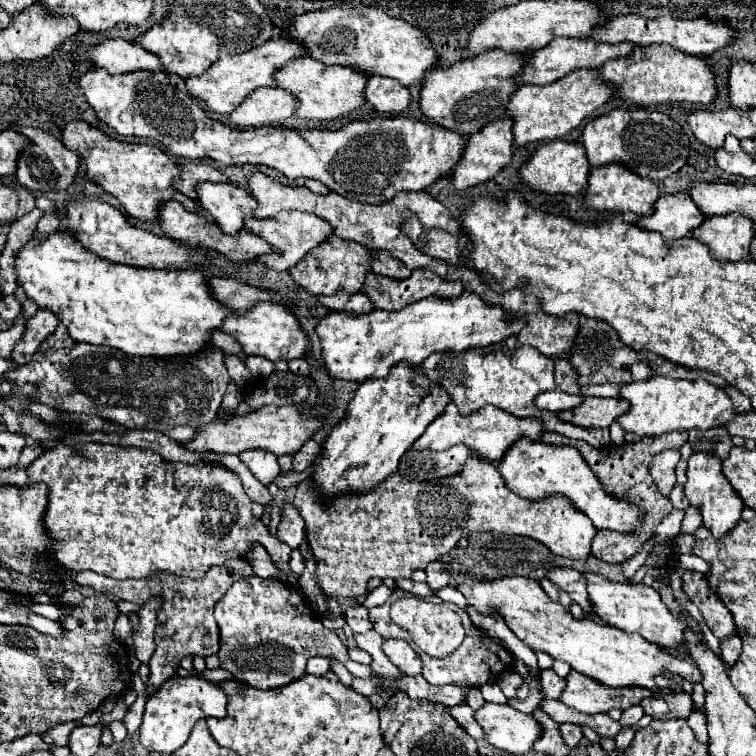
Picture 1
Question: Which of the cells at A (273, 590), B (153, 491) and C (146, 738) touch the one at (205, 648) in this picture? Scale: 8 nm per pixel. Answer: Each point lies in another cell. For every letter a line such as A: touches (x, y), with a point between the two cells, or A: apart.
A: touches (215, 605)
B: touches (158, 572)
C: touches (167, 679)

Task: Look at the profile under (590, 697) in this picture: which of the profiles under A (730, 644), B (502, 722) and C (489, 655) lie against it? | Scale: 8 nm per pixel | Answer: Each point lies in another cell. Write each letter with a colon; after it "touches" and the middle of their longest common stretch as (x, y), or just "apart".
A: apart
B: apart
C: apart

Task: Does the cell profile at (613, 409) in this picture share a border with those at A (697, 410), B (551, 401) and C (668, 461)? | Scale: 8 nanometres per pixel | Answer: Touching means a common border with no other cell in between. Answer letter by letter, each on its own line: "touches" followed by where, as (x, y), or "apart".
A: touches (626, 410)
B: touches (571, 408)
C: apart

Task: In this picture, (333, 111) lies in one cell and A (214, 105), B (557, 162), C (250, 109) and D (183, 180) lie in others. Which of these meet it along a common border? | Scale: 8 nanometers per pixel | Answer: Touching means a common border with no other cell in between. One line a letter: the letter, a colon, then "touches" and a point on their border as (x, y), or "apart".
A: touches (284, 65)
B: apart
C: touches (293, 98)
D: apart

